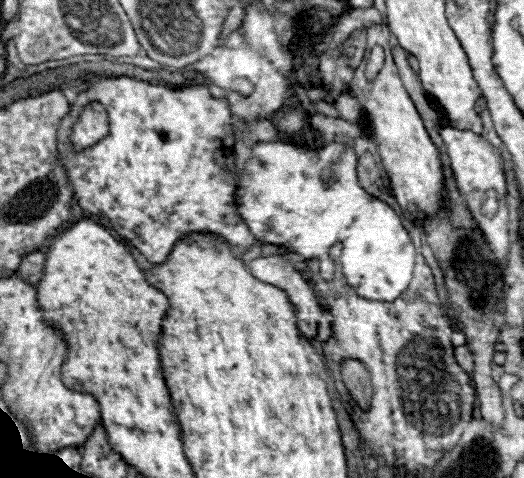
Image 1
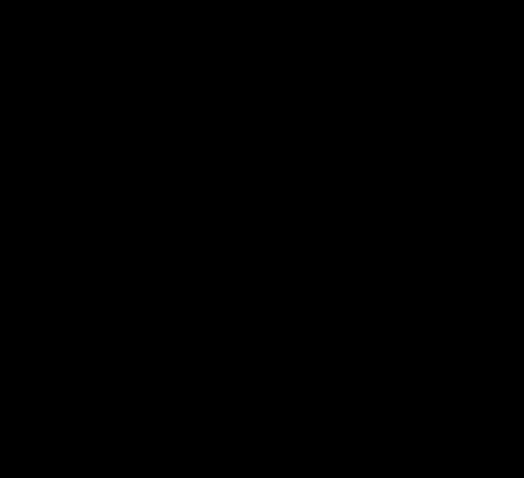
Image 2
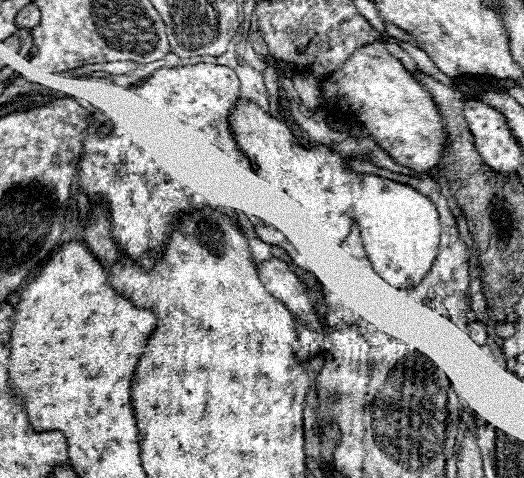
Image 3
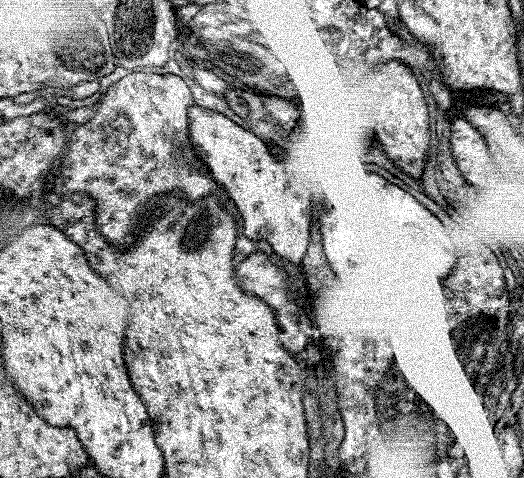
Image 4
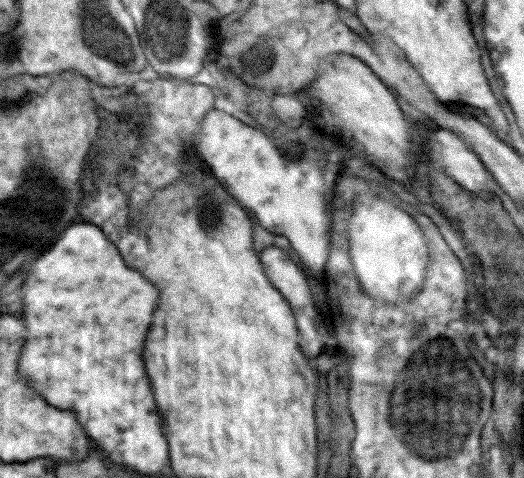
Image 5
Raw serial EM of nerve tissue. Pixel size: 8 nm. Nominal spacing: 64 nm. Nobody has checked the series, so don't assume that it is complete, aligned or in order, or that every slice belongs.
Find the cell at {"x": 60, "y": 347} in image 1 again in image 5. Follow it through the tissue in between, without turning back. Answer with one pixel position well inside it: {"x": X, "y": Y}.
{"x": 21, "y": 427}

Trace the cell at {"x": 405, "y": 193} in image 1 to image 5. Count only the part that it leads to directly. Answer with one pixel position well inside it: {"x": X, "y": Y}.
{"x": 347, "y": 100}

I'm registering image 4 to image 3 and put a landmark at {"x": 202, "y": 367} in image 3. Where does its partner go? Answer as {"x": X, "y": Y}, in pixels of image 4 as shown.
{"x": 193, "y": 359}

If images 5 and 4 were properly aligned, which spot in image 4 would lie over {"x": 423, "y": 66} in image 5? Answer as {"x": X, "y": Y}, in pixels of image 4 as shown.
{"x": 457, "y": 52}

